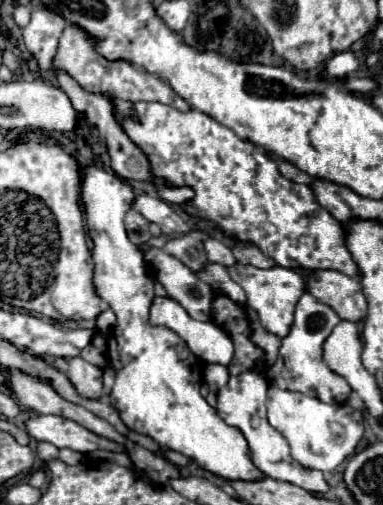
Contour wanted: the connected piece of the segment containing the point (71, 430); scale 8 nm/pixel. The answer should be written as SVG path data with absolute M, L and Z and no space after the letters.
M35 416L27 422L27 432L35 440L45 440L55 444L57 448L71 448L75 452L95 452L95 450L111 450L111 452L127 452L123 444L115 444L115 440L107 440L103 436L93 434L81 424L67 420L63 416Z

